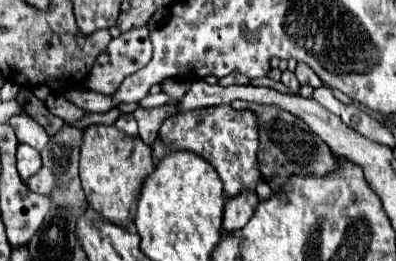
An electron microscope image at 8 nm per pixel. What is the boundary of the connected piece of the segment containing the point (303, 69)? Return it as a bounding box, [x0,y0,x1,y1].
[295,63,321,87]

